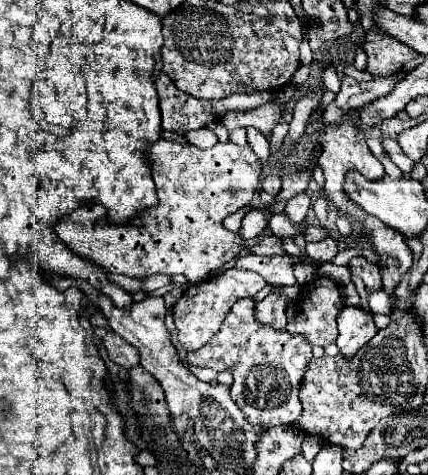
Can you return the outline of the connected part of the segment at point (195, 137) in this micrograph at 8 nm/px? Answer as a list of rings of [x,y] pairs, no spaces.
[[[207,128],[191,130],[191,132],[187,132],[183,138],[185,138],[189,144],[195,144],[197,148],[211,148],[211,146],[215,146],[215,144],[219,142],[217,136],[215,136],[211,130],[207,130]]]

